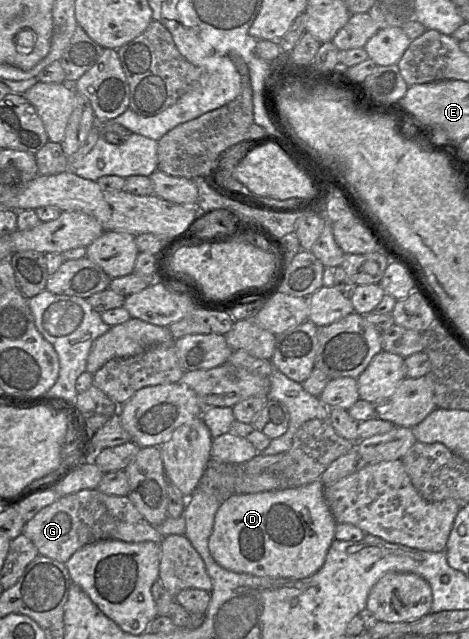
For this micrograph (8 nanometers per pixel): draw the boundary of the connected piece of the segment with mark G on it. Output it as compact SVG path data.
M81 490L62 496L26 522L22 534L30 539L39 555L61 563L83 546L100 540L127 543L152 541L160 544L163 536L138 511L127 496L106 495L99 490Z

